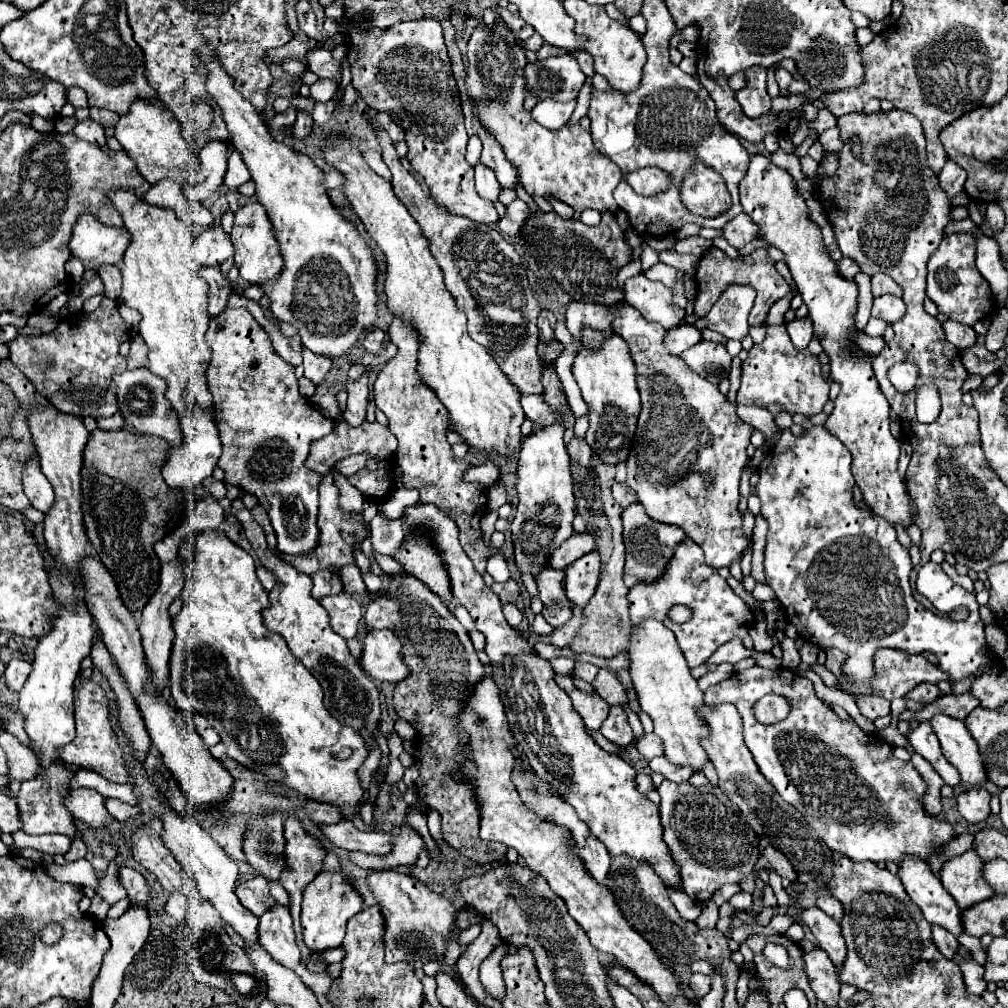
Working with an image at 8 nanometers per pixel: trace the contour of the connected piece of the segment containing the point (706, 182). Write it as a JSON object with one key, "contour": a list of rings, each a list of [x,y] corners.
{"contour":[[[699,160],[685,174],[681,194],[687,208],[701,216],[717,216],[731,206],[731,198],[721,175]]]}

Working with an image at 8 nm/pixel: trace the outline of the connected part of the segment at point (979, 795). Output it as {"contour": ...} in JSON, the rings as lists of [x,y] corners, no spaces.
{"contour":[[[971,788],[963,794],[959,794],[957,810],[967,822],[979,824],[991,814],[989,800],[991,800],[991,794],[985,788]]]}

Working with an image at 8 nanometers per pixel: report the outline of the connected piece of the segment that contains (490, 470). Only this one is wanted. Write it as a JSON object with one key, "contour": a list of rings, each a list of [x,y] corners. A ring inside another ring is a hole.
{"contour":[[[487,462],[483,466],[473,466],[463,472],[465,482],[479,482],[485,488],[491,488],[499,478],[499,468],[493,462]]]}

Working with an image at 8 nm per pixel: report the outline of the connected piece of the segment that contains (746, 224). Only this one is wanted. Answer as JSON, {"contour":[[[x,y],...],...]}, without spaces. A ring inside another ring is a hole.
{"contour":[[[739,214],[735,216],[733,220],[729,220],[725,226],[723,226],[723,238],[735,246],[737,250],[743,248],[747,242],[751,242],[755,238],[755,224],[751,224],[751,218],[747,214]]]}

